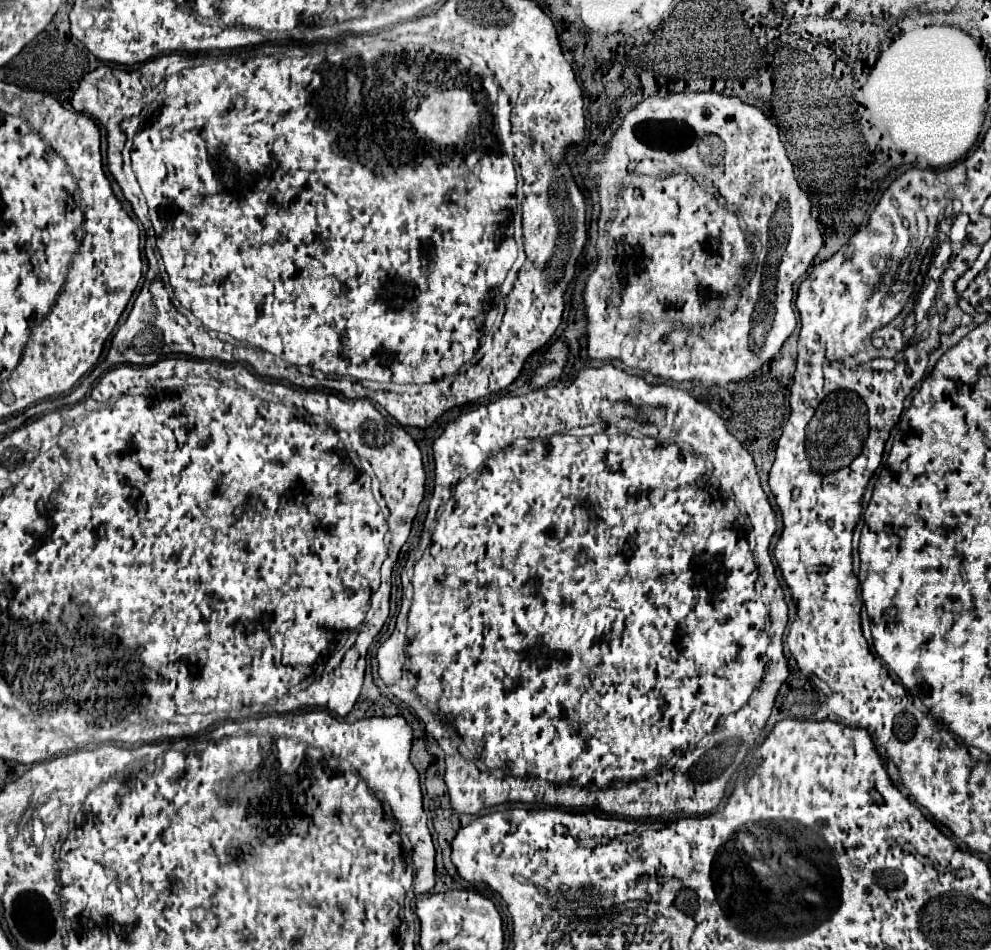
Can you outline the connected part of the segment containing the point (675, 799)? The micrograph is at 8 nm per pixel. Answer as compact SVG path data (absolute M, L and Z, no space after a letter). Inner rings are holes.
M601 366L601 368L585 368L570 384L559 382L554 386L543 386L543 388L531 390L523 396L503 396L497 402L491 402L487 406L463 413L457 420L449 422L447 428L443 430L443 434L433 442L433 458L435 458L435 490L433 490L433 498L429 502L429 514L425 518L425 528L423 528L421 542L419 542L421 558L413 566L413 582L411 582L413 584L413 600L411 600L411 608L407 612L407 626L405 626L405 632L401 634L403 642L405 642L405 658L401 658L401 652L389 650L389 646L391 646L391 640L389 640L383 646L385 650L381 650L381 654L377 654L377 660L381 656L379 676L385 682L385 686L389 688L389 692L415 710L415 714L423 720L427 732L437 740L437 744L445 752L445 764L447 764L445 784L449 788L451 808L459 814L475 814L483 808L503 804L503 802L547 804L547 806L557 804L557 806L565 806L565 808L573 808L573 810L579 810L579 808L601 810L609 816L617 816L617 818L625 818L625 820L665 818L665 816L675 816L675 814L677 816L699 816L699 814L715 812L719 802L725 796L725 788L727 788L731 774L737 770L737 766L743 762L747 750L759 738L759 734L761 734L761 730L763 730L763 726L771 714L775 696L777 696L781 684L789 676L787 660L783 656L783 642L781 642L783 630L787 626L787 604L785 604L785 596L783 596L783 590L779 586L779 580L775 576L775 566L769 558L769 542L771 542L771 536L777 528L777 524L775 524L777 518L775 518L775 512L773 512L773 508L771 508L771 504L769 504L769 500L761 488L761 482L759 482L751 454L727 432L723 420L709 406L697 402L691 394L687 394L679 388L665 386L665 384L651 386L643 378L629 376L619 368Z

